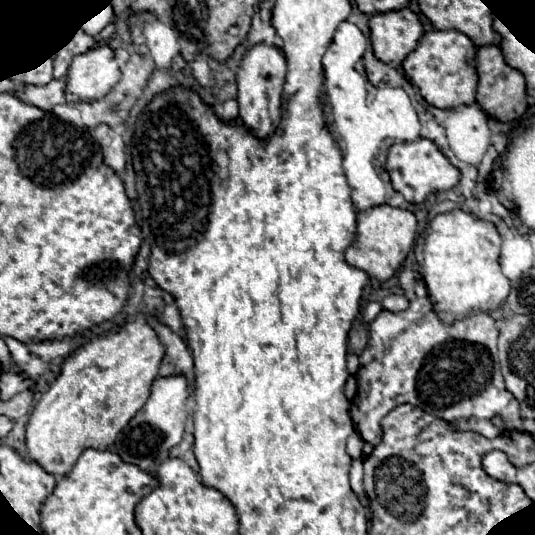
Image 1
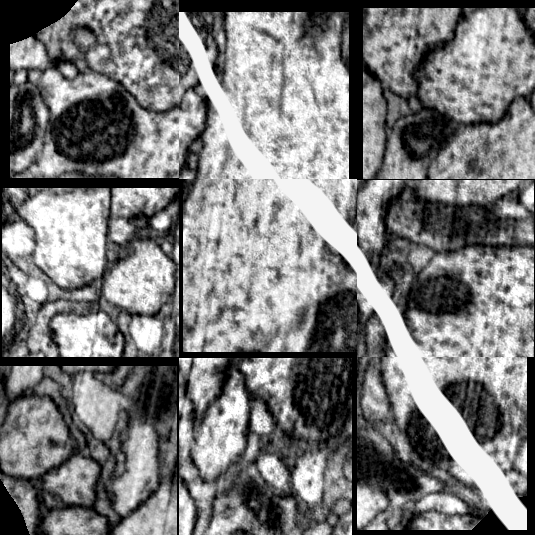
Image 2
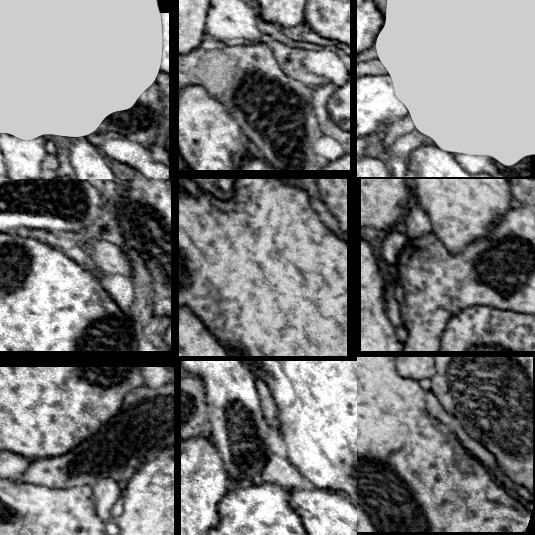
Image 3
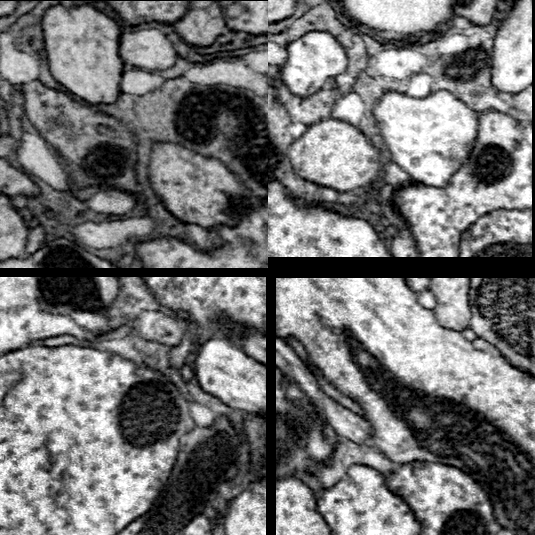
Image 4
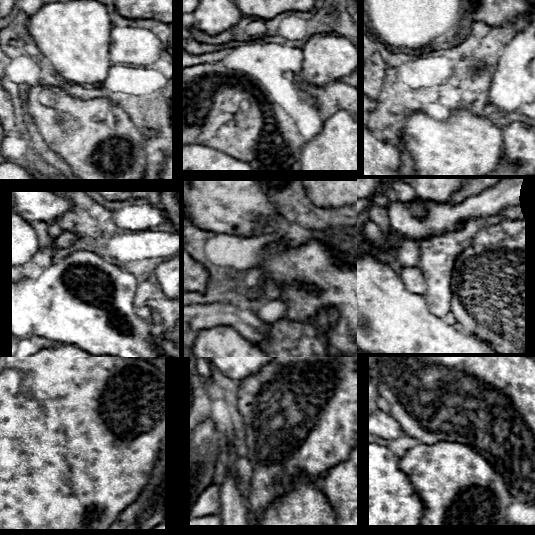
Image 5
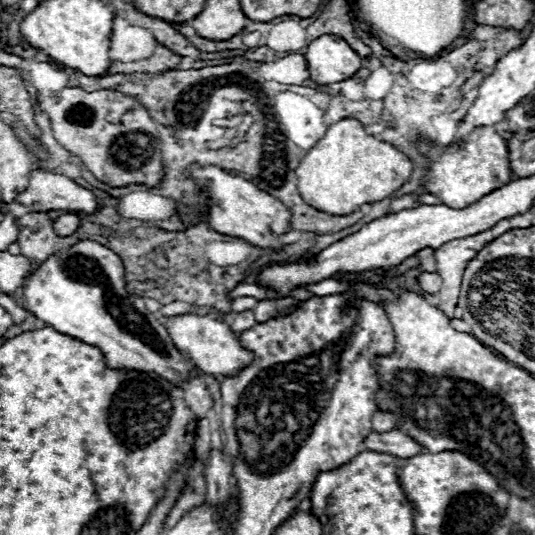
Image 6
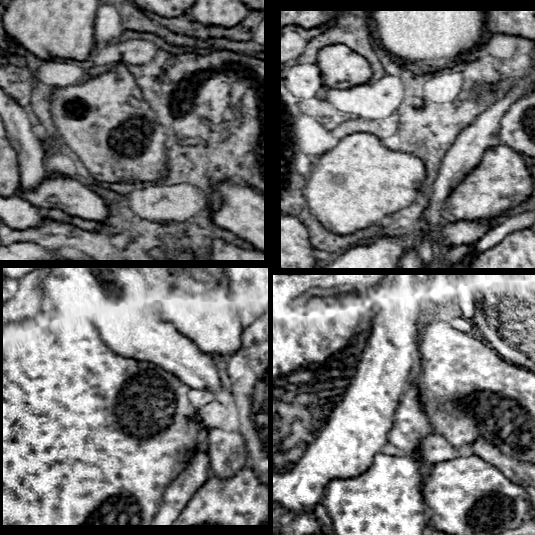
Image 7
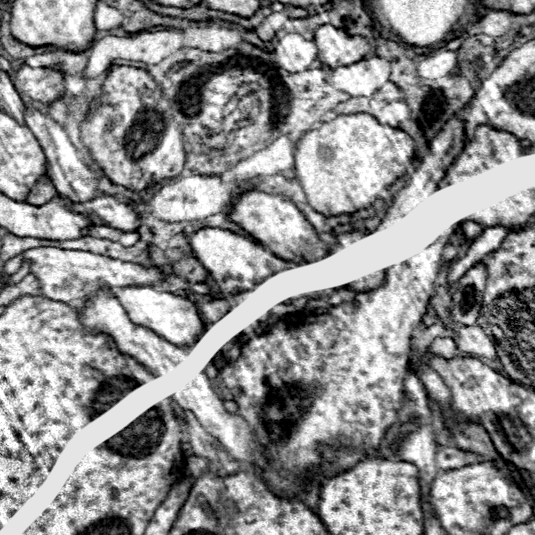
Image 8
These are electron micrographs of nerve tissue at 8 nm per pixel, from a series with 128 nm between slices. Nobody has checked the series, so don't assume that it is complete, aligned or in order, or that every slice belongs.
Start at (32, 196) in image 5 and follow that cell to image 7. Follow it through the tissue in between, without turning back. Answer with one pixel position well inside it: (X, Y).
(68, 194)

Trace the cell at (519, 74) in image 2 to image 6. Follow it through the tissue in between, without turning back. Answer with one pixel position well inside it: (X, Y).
(368, 523)

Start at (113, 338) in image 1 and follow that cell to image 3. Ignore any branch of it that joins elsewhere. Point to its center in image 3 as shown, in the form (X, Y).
(168, 502)

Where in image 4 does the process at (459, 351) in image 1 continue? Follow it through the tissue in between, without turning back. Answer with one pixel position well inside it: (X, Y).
(498, 175)

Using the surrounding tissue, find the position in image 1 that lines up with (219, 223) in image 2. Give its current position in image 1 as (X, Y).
(319, 303)

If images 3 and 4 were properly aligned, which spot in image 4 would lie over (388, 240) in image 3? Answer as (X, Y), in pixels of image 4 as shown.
(363, 193)

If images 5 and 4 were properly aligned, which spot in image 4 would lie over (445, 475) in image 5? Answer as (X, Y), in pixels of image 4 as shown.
(442, 496)

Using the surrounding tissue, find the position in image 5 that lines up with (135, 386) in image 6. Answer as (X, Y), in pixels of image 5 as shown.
(121, 380)

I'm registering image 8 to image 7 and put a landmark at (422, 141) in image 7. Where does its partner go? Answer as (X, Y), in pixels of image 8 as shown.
(409, 117)

